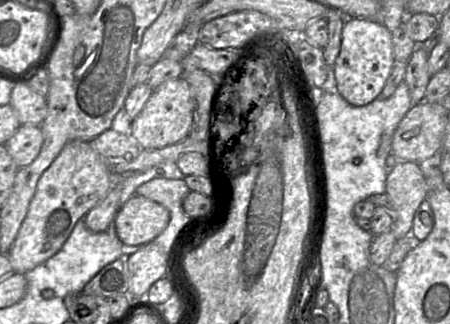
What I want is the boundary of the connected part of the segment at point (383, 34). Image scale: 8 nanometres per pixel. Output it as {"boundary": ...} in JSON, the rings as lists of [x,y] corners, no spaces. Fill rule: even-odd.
{"boundary":[[[346,18],[339,55],[331,69],[338,93],[353,106],[371,103],[382,91],[394,65],[392,33],[377,19]]]}

